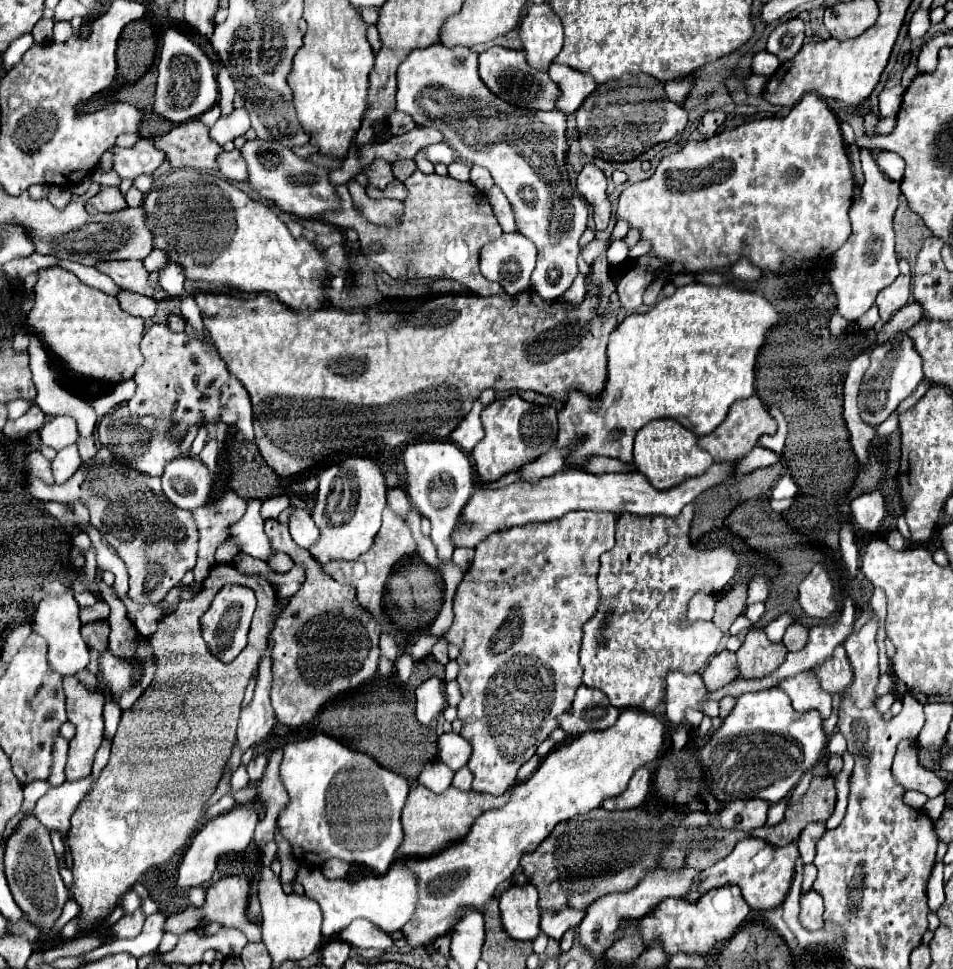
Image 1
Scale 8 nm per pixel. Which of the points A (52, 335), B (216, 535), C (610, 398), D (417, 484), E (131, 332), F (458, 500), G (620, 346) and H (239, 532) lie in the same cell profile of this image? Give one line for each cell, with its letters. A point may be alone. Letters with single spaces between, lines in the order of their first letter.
A E
B
C G
D F
H

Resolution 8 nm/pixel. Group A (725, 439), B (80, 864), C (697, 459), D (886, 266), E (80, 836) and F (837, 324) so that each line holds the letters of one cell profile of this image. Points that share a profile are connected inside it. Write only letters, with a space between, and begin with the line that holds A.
A
B E
C
D
F

